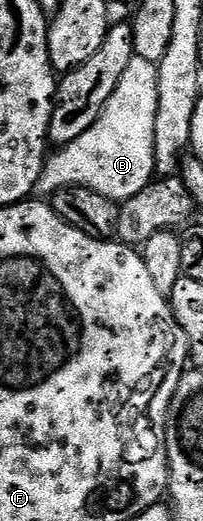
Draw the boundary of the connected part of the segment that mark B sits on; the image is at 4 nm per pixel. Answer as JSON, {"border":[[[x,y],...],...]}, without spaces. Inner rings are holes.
{"border":[[[134,55],[123,77],[119,77],[119,85],[115,93],[107,97],[107,105],[103,105],[103,113],[97,118],[95,125],[91,125],[87,133],[79,133],[79,137],[75,137],[75,141],[71,141],[66,147],[56,148],[46,158],[45,167],[37,182],[36,194],[48,197],[60,187],[86,187],[95,189],[95,193],[103,193],[103,197],[114,201],[124,201],[135,197],[155,178],[157,170],[155,165],[155,112],[157,110],[159,110],[157,64],[143,61],[143,57]]]}

